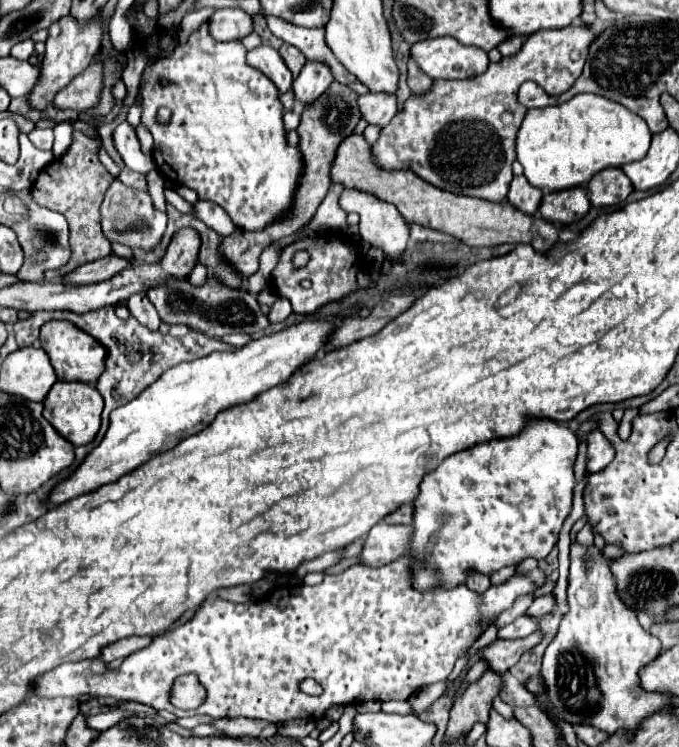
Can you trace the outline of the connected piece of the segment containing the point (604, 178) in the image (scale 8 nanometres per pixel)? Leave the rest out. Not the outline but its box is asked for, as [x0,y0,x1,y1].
[589,167,633,207]

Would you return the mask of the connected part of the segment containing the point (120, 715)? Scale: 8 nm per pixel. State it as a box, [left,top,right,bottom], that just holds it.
[87,709,129,731]

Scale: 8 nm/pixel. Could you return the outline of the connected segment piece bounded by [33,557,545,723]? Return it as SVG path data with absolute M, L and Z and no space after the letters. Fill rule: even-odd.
M405 557L401 559L395 559L391 563L387 563L385 567L361 567L361 565L353 565L349 567L347 571L339 573L339 575L325 575L323 583L321 585L315 585L315 587L299 587L299 585L287 585L287 587L279 587L275 589L273 593L269 593L267 597L261 597L253 603L231 603L231 601L225 601L217 595L209 597L199 609L197 613L193 615L193 619L189 619L187 623L175 627L173 631L165 633L165 635L159 635L157 639L151 641L149 647L145 649L139 649L135 653L131 653L119 671L109 671L105 667L105 663L101 659L93 659L93 663L65 663L65 665L59 665L57 669L49 671L49 675L43 675L41 679L37 679L37 691L33 691L35 695L39 697L79 697L83 693L87 695L93 695L93 697L99 697L99 695L111 695L119 701L137 701L137 703L145 703L145 705L151 705L153 709L167 709L171 713L175 713L177 717L189 717L189 715L211 715L215 719L221 719L221 717L247 717L247 719L263 719L263 721L269 721L269 723L285 723L285 721L291 721L291 719L319 719L325 715L325 711L333 705L353 705L353 703L361 703L361 701L405 701L409 699L419 687L425 687L425 685L431 685L431 683L439 683L439 681L445 681L453 667L455 667L455 661L463 655L465 649L469 649L475 639L481 635L481 631L487 629L487 625L505 609L509 609L513 605L513 599L517 599L517 595L523 595L525 591L529 591L529 587L533 587L533 579L537 579L537 583L545 583L545 575L541 569L535 569L527 575L513 575L507 583L499 585L499 587L491 587L485 595L477 595L475 591L471 591L467 585L461 585L461 587L455 587L453 591L429 591L429 595L421 595L419 591L413 591L409 587L409 573L407 573L409 567L405 567ZM187 673L195 673L199 683L205 687L207 691L207 697L205 697L205 703L193 711L181 711L181 709L175 709L171 703L169 703L169 691L173 687L173 681L175 677L179 675L187 675ZM303 679L315 679L321 687L323 687L323 695L319 697L311 697L311 695L305 695L301 689L299 689L299 683Z

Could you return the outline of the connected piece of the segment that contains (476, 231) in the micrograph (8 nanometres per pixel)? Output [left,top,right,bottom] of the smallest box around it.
[329,135,563,253]

